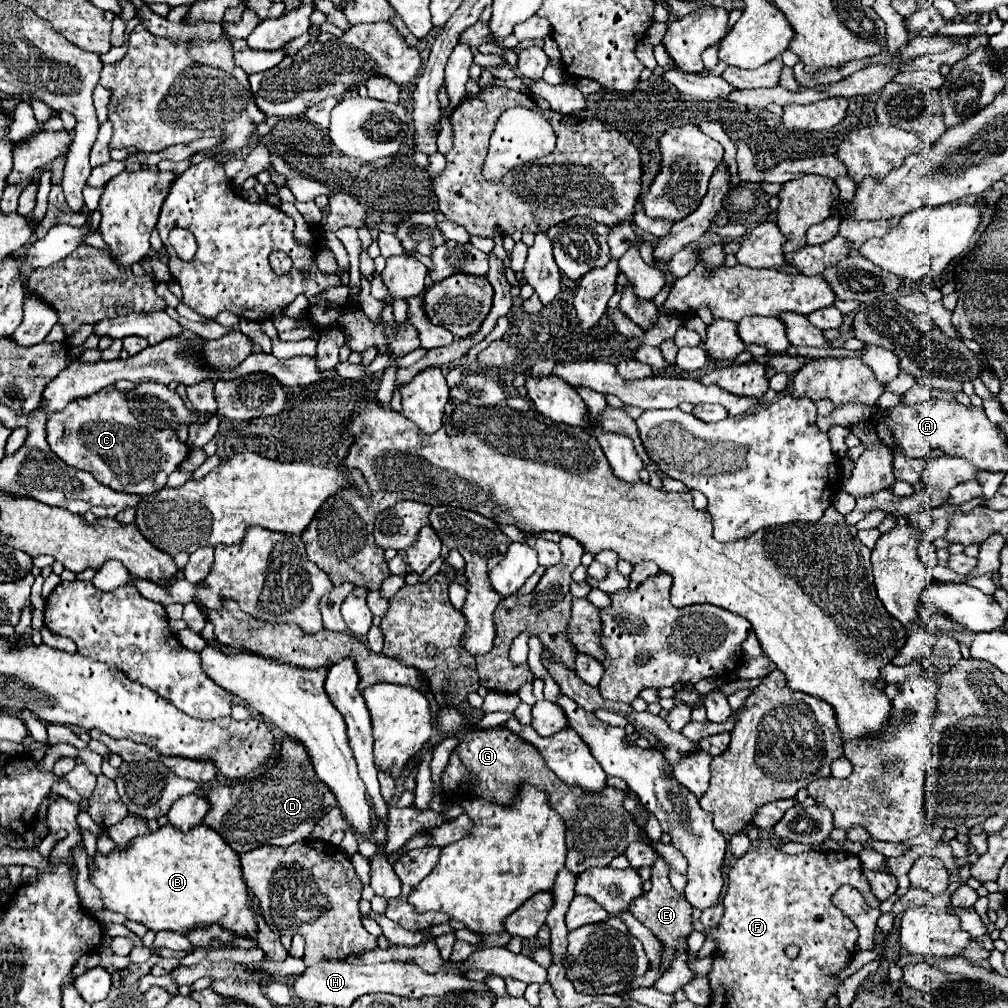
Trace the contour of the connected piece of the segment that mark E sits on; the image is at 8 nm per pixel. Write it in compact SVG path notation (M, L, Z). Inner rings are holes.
M657 858L655 864L651 866L651 890L647 894L641 894L637 900L633 900L633 904L629 904L629 912L645 926L653 932L653 936L661 942L663 946L663 954L661 954L661 966L663 966L663 972L661 976L671 968L671 962L675 960L675 952L677 952L677 946L679 942L683 940L685 942L685 952L687 952L687 962L693 962L695 956L689 952L689 946L687 946L687 938L689 934L693 932L693 918L691 918L691 912L693 912L693 906L671 886L669 878L667 878L667 872L669 872L669 866L663 858Z

